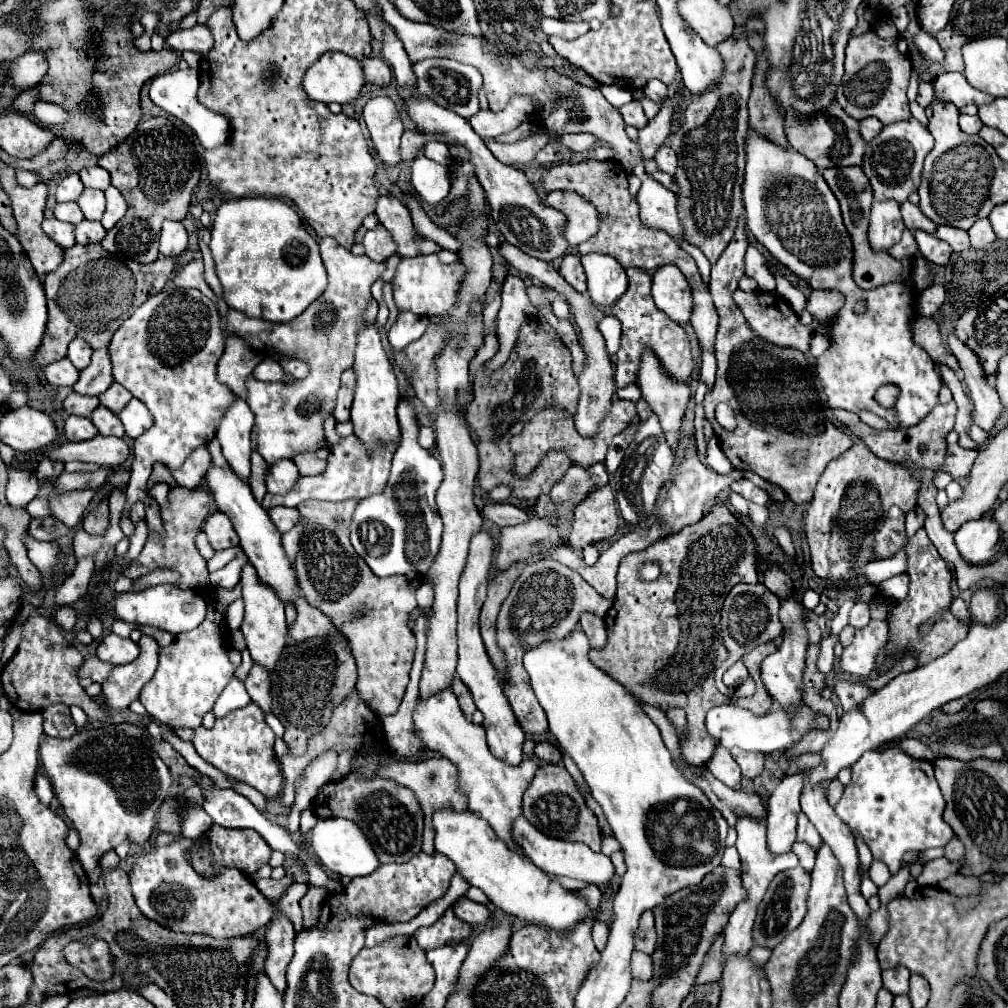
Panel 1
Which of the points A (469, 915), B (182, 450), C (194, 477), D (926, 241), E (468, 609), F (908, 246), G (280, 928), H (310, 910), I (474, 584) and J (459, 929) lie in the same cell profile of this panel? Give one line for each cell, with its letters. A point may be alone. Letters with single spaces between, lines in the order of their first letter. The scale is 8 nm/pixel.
A
B
C
D
E I
F
G
H
J

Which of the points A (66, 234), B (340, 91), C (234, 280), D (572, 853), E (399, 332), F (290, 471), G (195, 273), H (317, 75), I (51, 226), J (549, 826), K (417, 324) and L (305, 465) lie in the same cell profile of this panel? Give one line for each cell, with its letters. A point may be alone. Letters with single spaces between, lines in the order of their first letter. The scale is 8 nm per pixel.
A I
B H
C
D
E K
F
G
J
L

